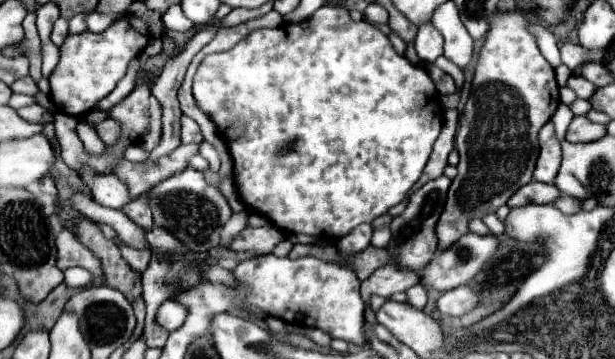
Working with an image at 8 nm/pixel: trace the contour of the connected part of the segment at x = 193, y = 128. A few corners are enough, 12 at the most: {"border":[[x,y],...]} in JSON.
{"border":[[182,117],[182,143],[202,143],[194,119]]}

